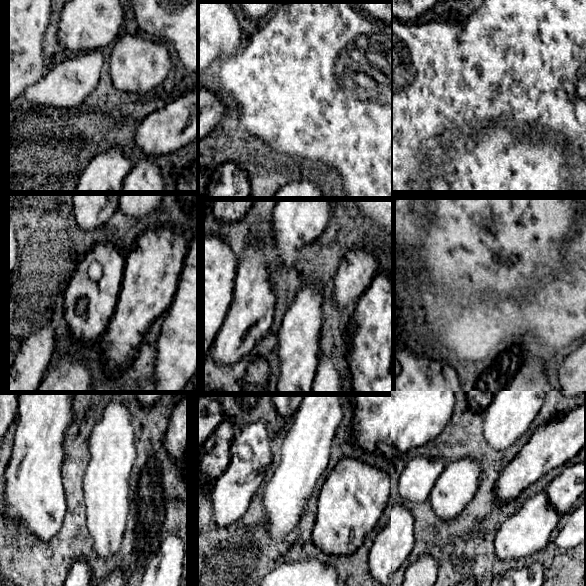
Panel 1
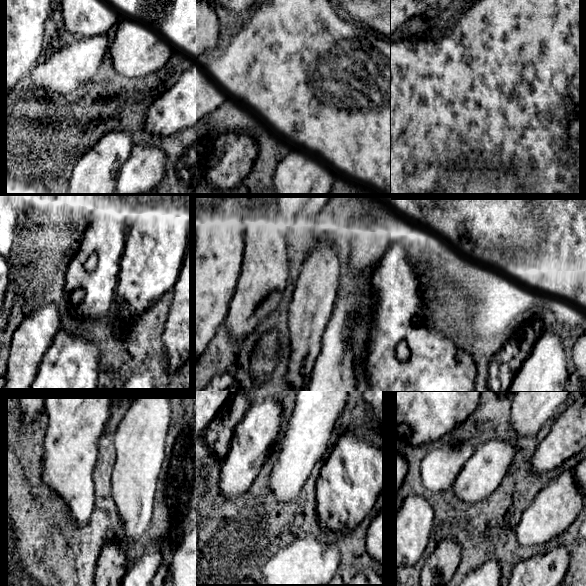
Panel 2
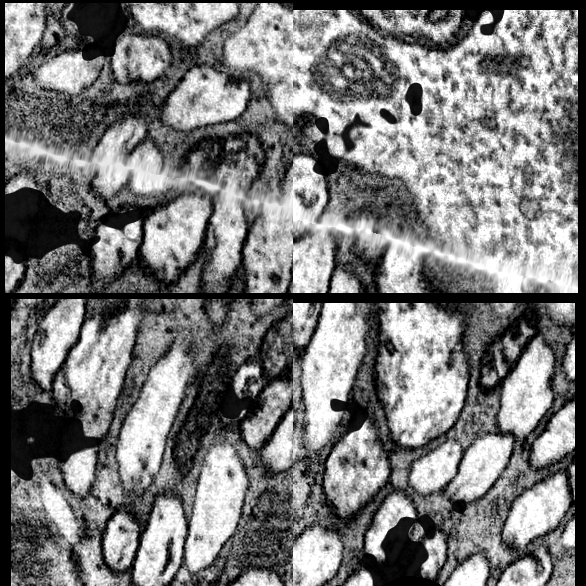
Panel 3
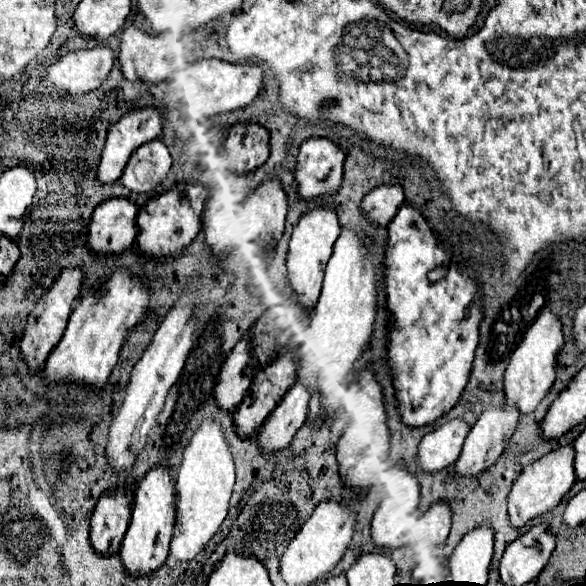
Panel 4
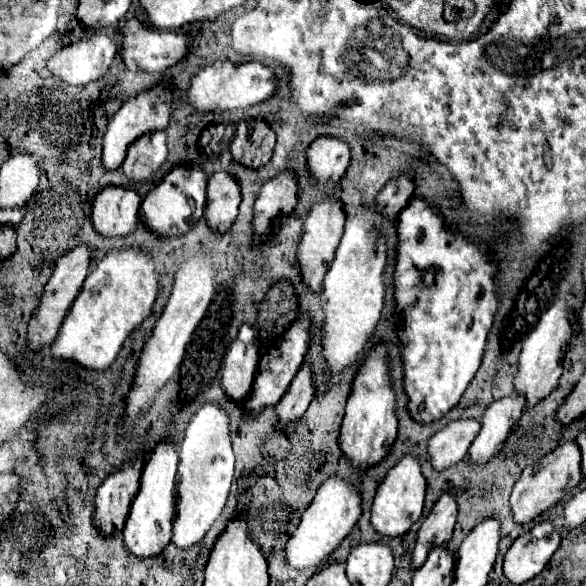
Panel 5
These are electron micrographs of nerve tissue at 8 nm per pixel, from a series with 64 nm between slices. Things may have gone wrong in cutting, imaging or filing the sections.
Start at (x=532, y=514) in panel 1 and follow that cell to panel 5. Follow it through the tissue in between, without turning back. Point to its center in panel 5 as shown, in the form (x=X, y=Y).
(x=544, y=483)

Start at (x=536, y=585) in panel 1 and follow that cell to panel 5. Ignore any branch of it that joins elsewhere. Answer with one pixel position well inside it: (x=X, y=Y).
(x=525, y=560)

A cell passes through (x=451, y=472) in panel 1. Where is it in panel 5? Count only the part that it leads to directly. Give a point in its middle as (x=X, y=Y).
(x=500, y=419)

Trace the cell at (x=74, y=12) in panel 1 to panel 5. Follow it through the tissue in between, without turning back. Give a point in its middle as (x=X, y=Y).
(x=101, y=6)

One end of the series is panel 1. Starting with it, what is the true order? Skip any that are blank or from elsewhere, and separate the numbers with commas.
1, 2, 3, 4, 5

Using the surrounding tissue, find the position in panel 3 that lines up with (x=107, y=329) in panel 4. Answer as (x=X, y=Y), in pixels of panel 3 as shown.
(x=124, y=332)

